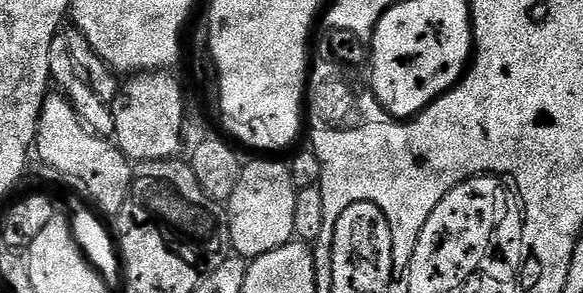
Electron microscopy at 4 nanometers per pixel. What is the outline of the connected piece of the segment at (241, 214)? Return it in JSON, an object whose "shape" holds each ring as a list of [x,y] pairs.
{"shape":[[[254,157],[250,164],[243,166],[239,173],[238,184],[228,200],[225,208],[226,220],[230,226],[230,245],[235,256],[247,261],[260,257],[264,253],[272,253],[272,249],[280,249],[280,245],[291,242],[295,238],[296,197],[300,188],[294,184],[294,178],[285,162],[277,163],[274,157]]]}

